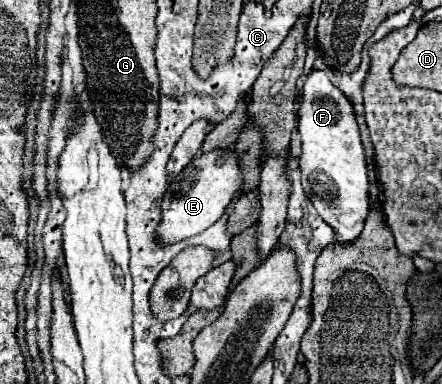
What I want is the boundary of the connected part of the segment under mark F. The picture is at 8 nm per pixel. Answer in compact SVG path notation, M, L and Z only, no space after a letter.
M323 70L307 74L303 84L303 100L299 112L299 132L303 150L299 156L301 182L309 200L321 218L339 236L337 242L353 242L363 230L369 214L369 178L367 160L361 144L361 132L353 102L331 84Z

